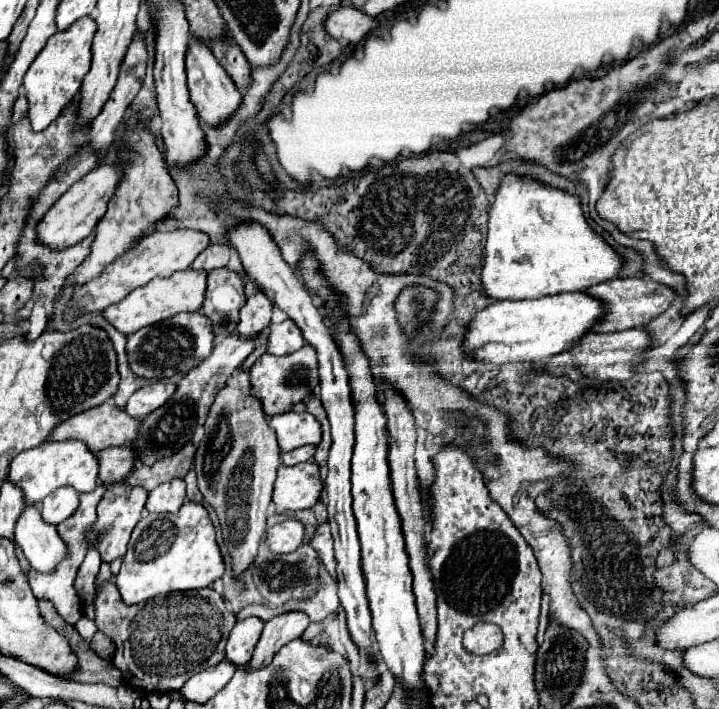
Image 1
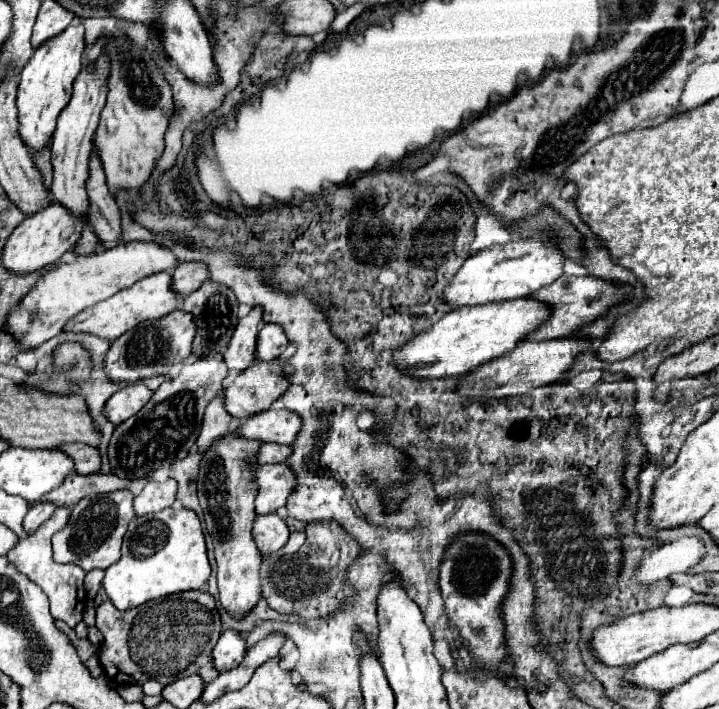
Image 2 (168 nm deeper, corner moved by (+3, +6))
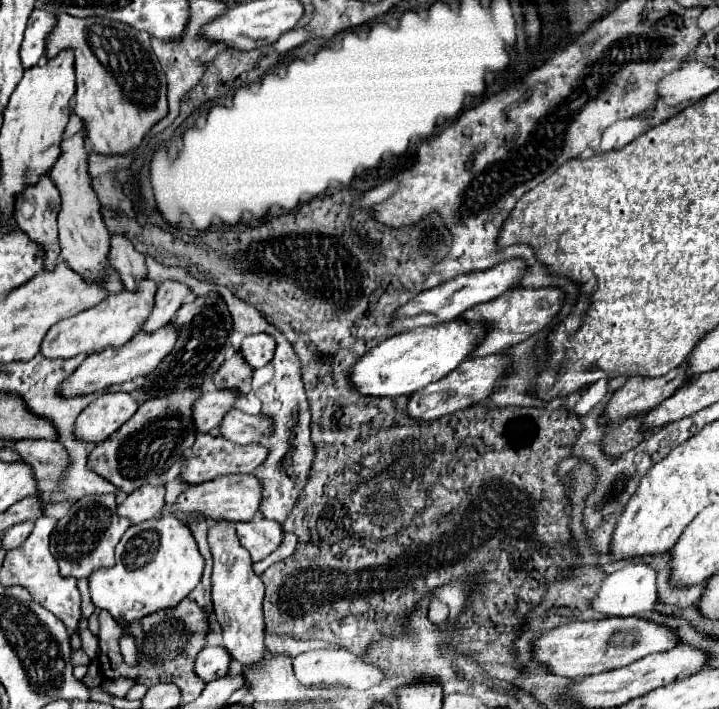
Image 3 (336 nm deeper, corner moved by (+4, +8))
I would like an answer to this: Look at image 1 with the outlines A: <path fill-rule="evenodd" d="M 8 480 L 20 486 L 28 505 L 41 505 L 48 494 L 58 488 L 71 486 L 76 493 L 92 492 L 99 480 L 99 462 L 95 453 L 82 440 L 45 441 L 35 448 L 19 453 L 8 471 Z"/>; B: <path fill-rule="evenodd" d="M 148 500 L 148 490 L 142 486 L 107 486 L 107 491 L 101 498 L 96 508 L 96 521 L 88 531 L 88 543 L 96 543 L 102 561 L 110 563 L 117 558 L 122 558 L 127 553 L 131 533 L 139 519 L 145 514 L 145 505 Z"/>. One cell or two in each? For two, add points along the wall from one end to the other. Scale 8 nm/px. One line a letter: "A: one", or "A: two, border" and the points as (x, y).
A: one
B: one

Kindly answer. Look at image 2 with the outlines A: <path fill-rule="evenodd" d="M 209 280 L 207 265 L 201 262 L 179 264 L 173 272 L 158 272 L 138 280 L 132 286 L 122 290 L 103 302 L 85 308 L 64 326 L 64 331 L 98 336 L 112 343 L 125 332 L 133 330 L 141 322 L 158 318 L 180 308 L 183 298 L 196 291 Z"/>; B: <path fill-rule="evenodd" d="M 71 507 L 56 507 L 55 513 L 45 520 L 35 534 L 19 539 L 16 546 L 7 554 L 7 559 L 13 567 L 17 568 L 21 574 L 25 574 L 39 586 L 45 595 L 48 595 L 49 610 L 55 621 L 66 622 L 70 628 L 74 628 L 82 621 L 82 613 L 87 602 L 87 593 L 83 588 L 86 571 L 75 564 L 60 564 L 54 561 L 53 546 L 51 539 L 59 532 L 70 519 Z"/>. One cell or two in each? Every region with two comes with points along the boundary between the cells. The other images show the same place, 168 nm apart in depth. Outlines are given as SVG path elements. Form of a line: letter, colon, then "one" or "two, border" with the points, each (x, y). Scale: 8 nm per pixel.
A: two, border (172, 272), (170, 274), (169, 287), (181, 300)
B: one

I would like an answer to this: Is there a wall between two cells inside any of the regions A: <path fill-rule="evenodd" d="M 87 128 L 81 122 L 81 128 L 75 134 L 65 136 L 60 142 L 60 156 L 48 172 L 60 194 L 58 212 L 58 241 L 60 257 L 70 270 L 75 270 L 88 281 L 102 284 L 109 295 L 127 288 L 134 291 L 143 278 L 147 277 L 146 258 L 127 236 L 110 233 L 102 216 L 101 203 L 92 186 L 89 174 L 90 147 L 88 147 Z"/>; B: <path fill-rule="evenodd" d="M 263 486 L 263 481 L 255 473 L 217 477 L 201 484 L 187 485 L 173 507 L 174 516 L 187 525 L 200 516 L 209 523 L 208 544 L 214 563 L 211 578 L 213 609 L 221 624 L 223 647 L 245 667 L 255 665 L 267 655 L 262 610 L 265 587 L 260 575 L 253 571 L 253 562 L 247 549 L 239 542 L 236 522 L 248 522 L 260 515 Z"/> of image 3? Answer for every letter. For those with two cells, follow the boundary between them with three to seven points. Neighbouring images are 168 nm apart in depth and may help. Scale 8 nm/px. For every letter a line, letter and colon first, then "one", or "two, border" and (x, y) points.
A: two, border (110, 233), (107, 261), (119, 274), (124, 287)
B: two, border (207, 520), (209, 518), (223, 518), (235, 523)

